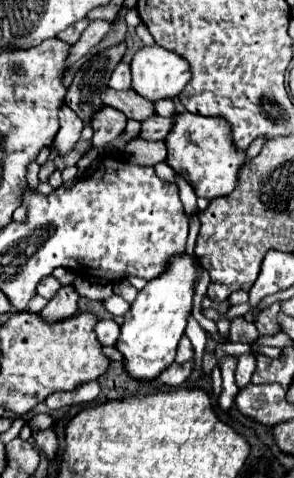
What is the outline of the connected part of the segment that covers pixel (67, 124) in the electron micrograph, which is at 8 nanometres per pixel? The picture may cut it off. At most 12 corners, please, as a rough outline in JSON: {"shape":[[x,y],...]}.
{"shape":[[62,105],[52,149],[58,157],[74,149],[84,123]]}

